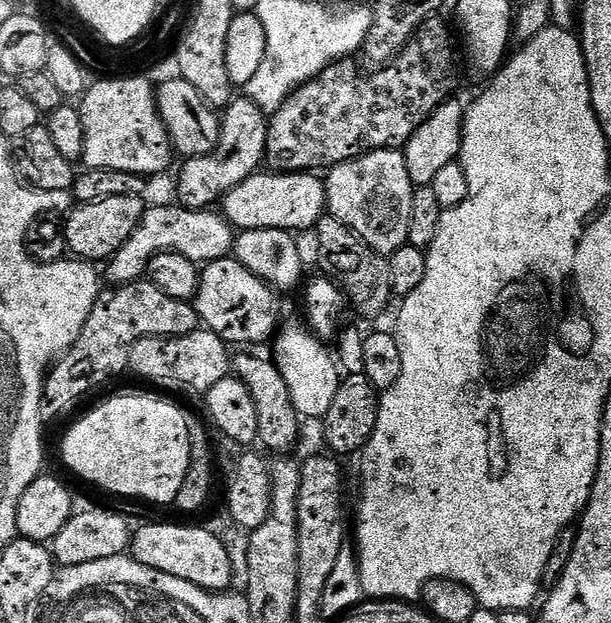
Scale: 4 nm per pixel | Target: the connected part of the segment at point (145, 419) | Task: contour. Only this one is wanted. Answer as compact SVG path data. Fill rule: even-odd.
M113 396L110 400L102 402L98 408L93 408L82 420L77 420L69 428L69 433L65 436L65 441L61 444L61 456L65 459L65 464L77 476L82 476L89 484L94 484L97 488L102 488L105 492L114 492L117 496L134 496L137 500L150 500L153 504L172 505L179 494L179 488L183 486L183 480L187 478L187 470L191 462L191 438L187 430L187 412L177 404L172 404L172 399L161 398L156 400L153 396Z

